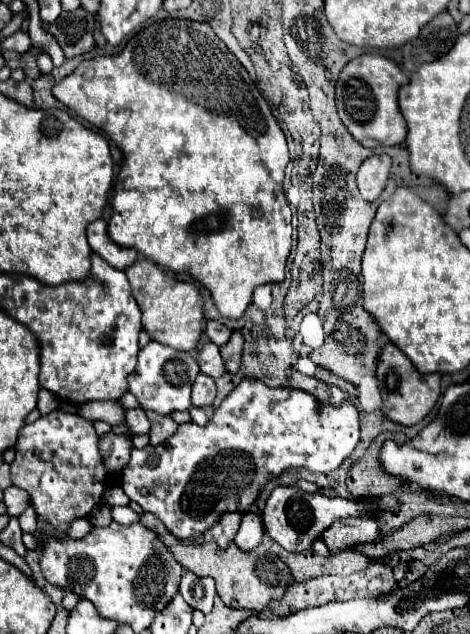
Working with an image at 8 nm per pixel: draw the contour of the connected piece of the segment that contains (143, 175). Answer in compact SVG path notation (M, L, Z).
M165 19L151 23L149 27L141 29L121 53L113 57L95 57L89 61L83 61L71 75L67 75L63 81L59 81L53 87L53 95L67 105L71 111L87 119L91 125L103 129L115 145L123 153L121 173L117 177L117 185L111 197L113 215L109 219L109 237L117 241L121 247L137 249L147 259L155 261L157 265L163 265L165 269L171 269L177 275L189 275L197 279L201 285L205 285L211 291L211 297L219 309L219 313L227 319L239 319L247 305L251 303L253 289L267 283L281 283L285 279L285 265L291 251L291 209L287 205L285 193L283 193L283 177L285 167L289 163L289 149L285 135L277 123L277 119L271 113L269 103L249 77L247 69L237 61L237 57L227 49L227 45L215 35L215 31L207 23L189 21L189 19Z

